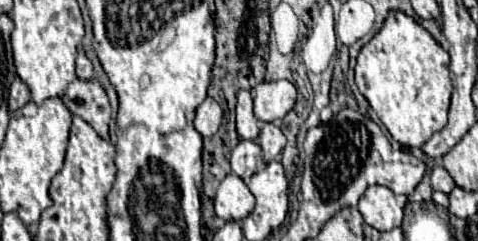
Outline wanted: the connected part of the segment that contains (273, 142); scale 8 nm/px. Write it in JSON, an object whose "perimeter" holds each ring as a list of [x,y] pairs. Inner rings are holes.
{"perimeter":[[[263,123],[261,133],[257,137],[257,143],[263,149],[263,157],[271,161],[271,159],[279,157],[279,153],[283,151],[287,139],[285,139],[285,135],[281,133],[281,129],[275,123]]]}

